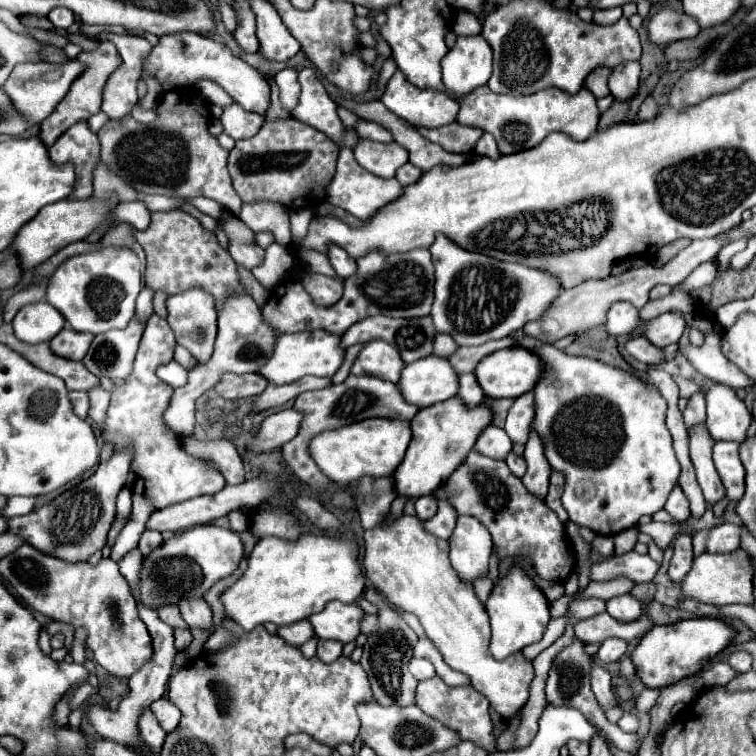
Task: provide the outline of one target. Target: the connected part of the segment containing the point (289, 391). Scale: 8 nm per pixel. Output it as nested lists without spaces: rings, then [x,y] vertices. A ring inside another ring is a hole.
[[[305,377],[305,379],[299,379],[289,385],[269,383],[261,395],[253,397],[253,401],[251,401],[253,411],[251,413],[255,415],[255,413],[267,411],[271,407],[279,407],[279,405],[299,397],[305,391],[313,391],[313,389],[321,389],[321,387],[329,387],[329,385],[331,385],[331,379],[321,379],[321,377]]]

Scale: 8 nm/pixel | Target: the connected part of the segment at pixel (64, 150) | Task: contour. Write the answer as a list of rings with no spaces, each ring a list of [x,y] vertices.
[[[79,121],[71,125],[49,149],[53,163],[75,163],[75,191],[69,195],[71,199],[85,199],[93,195],[93,171],[99,161],[99,139],[87,125],[87,121]]]

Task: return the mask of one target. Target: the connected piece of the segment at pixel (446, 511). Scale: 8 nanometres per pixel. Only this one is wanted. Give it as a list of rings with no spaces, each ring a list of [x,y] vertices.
[[[439,503],[437,515],[429,521],[423,521],[423,527],[435,537],[449,539],[455,529],[455,523],[457,523],[457,513],[453,511],[453,507],[449,507],[449,503]]]

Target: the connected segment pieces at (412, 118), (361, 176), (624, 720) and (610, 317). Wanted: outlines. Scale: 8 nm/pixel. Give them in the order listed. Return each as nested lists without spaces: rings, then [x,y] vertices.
[[[395,71],[395,75],[389,79],[389,85],[387,85],[381,101],[389,111],[393,111],[397,117],[405,119],[413,127],[427,127],[427,129],[437,129],[441,125],[453,123],[457,117],[457,111],[459,111],[459,103],[455,99],[447,97],[443,91],[415,87],[413,83],[409,83],[405,79],[405,75],[401,71]]]
[[[341,147],[341,155],[339,155],[339,163],[337,163],[337,173],[331,181],[331,185],[327,187],[327,201],[335,207],[345,209],[347,213],[369,221],[381,207],[389,205],[393,199],[399,199],[403,195],[403,187],[397,179],[383,179],[377,177],[369,171],[365,171],[353,157],[353,151],[347,147]]]
[[[623,713],[622,717],[618,721],[618,725],[625,732],[635,733],[639,727],[639,720],[631,713]]]
[[[617,301],[613,303],[613,307],[607,313],[607,323],[605,323],[605,331],[613,337],[617,335],[631,335],[633,329],[639,325],[639,315],[637,315],[637,307],[633,307],[627,301]]]

